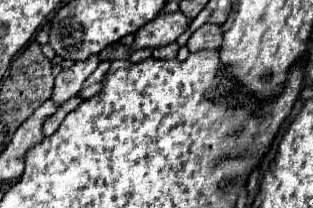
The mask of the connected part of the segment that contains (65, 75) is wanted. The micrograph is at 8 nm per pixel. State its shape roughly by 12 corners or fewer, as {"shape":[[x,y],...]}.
{"shape":[[90,55],[58,73],[52,99],[62,105],[98,65]]}

